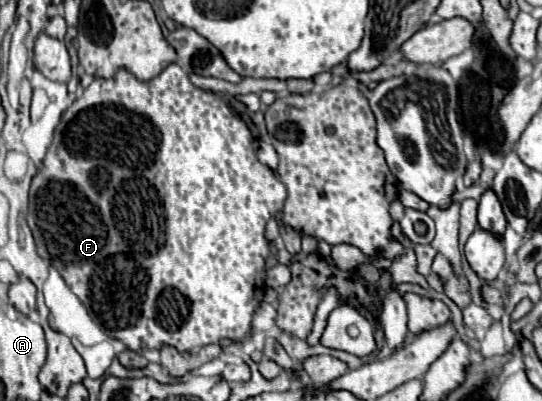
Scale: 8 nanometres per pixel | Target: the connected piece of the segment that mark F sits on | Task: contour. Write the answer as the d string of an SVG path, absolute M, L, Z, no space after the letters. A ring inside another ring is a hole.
M174 62L177 65L168 65L152 81L138 81L126 69L120 69L112 79L94 79L90 87L84 89L82 97L64 111L54 131L54 141L42 161L42 169L38 169L30 187L28 225L34 233L38 255L42 259L48 255L66 285L84 303L90 317L104 329L104 333L122 341L136 353L142 353L142 343L148 349L172 345L178 351L190 351L194 347L220 343L222 339L238 341L250 333L250 321L264 289L258 275L264 275L264 263L270 253L268 241L264 239L264 227L268 219L282 209L286 199L286 187L270 167L258 161L252 133L240 115L234 113L222 97L194 87L177 62Z

